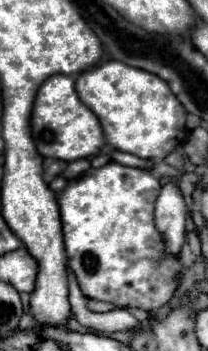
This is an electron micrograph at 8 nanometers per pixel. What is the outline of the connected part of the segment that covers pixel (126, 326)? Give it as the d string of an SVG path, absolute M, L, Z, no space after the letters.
M69 270L69 302L75 320L95 332L127 332L135 330L139 326L139 320L135 320L133 314L127 310L111 310L111 312L91 312L85 306L85 296L77 286L75 274Z

